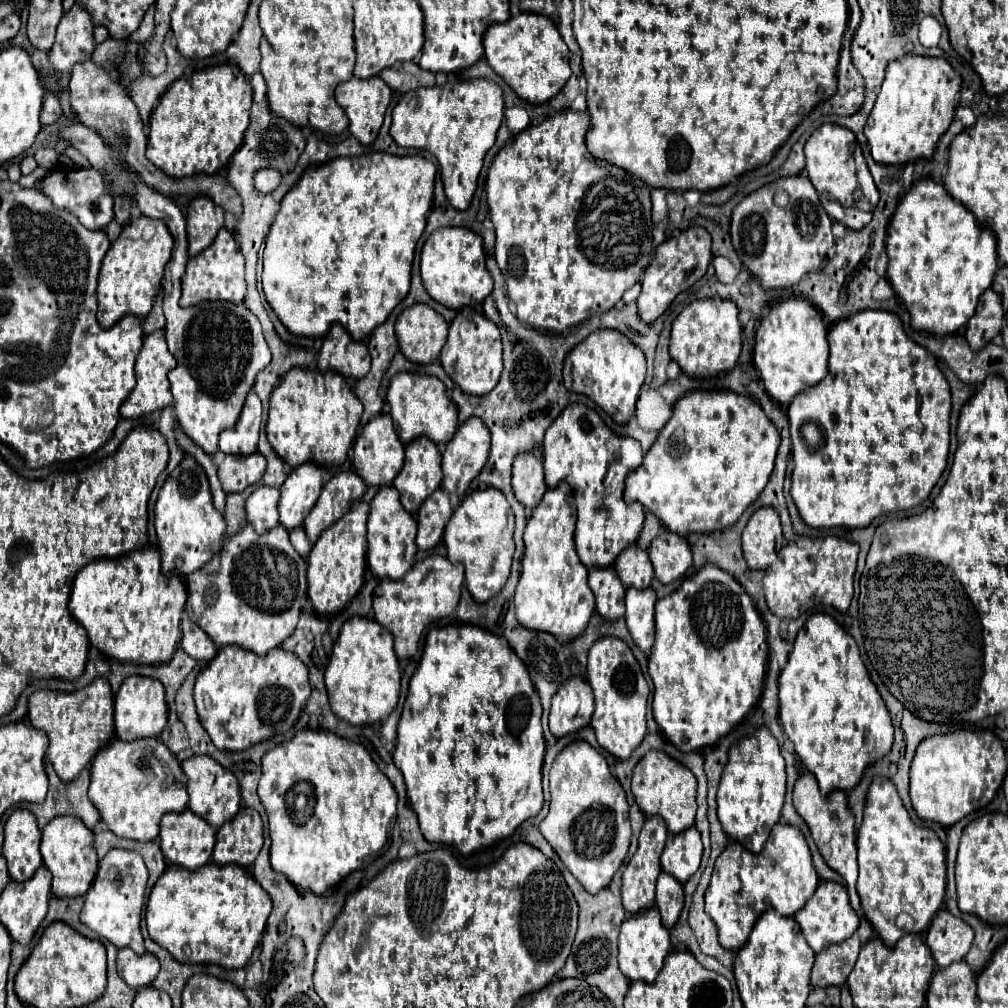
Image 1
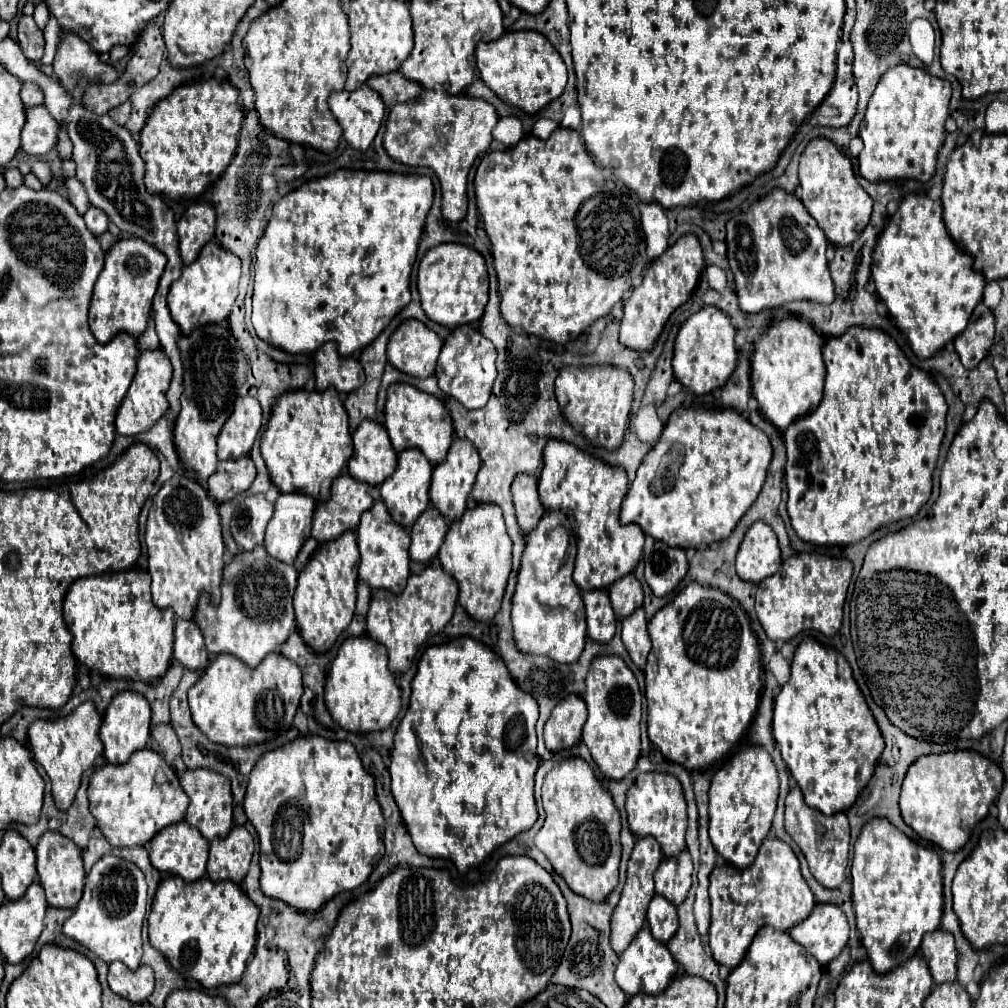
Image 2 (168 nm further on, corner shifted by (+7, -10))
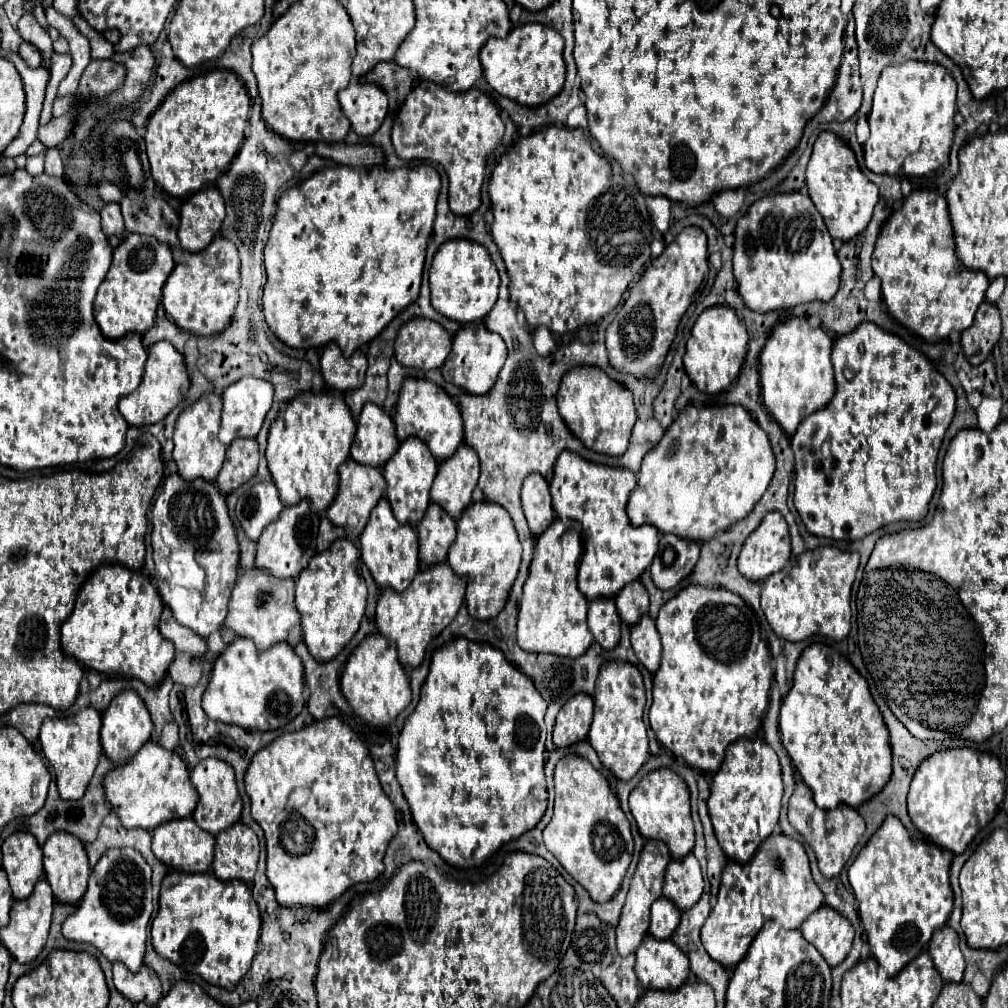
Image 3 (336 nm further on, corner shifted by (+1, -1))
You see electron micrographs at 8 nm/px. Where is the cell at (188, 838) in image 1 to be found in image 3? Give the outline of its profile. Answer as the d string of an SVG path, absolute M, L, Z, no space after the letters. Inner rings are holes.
M192 817L166 821L154 829L152 837L152 851L154 855L166 863L170 869L184 871L184 873L206 873L212 865L212 851L214 851L214 835L202 831Z

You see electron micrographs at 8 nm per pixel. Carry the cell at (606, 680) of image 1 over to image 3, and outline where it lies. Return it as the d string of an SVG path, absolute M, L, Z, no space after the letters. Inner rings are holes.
M608 661L600 667L596 691L594 691L594 719L590 725L588 741L596 749L602 765L610 769L618 779L632 779L638 769L648 761L648 735L644 725L644 683L640 671L628 661Z

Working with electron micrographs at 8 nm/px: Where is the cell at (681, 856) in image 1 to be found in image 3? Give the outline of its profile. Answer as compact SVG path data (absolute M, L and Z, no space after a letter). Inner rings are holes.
M688 853L682 859L672 859L666 867L664 877L664 897L678 905L678 909L690 909L702 895L704 879L700 873L698 859L694 853Z

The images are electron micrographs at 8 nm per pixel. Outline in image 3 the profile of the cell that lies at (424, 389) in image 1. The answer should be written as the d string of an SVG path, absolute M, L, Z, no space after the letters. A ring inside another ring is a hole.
M408 377L402 383L402 389L396 401L394 423L396 423L396 435L400 441L408 437L422 439L430 447L430 451L434 451L434 457L438 461L444 461L450 455L454 455L454 451L462 443L462 419L460 419L458 405L448 397L448 393L442 387L438 387L428 379Z

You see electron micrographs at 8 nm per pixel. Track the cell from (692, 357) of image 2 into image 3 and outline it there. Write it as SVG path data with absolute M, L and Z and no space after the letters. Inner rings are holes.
M714 305L704 309L692 327L690 339L686 343L684 369L700 391L720 393L740 373L746 351L748 351L748 331L744 323L738 319L736 311L728 305Z

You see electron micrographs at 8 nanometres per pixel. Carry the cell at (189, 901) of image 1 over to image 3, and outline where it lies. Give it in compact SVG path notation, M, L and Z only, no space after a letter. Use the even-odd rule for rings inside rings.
M170 871L160 887L160 907L152 923L152 945L158 955L188 967L212 985L232 991L250 971L260 939L260 911L246 883L220 881L214 875Z

